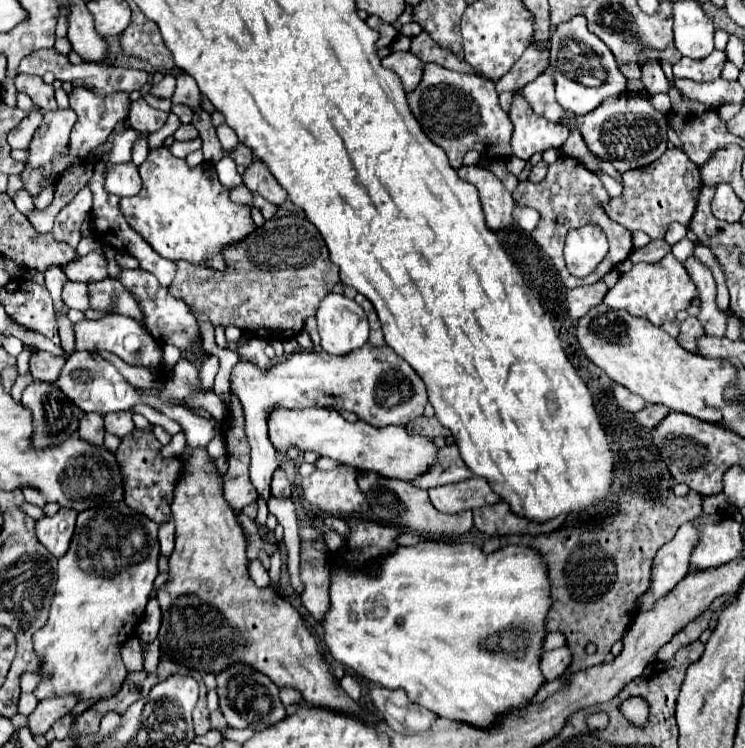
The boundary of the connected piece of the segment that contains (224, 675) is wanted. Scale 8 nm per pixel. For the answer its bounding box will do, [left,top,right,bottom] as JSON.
[216,661,286,731]

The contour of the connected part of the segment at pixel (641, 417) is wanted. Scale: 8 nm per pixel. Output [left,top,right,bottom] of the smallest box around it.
[634,405,670,429]

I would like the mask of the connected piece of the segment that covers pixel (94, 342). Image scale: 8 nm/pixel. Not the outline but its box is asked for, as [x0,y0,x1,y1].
[74,315,162,367]

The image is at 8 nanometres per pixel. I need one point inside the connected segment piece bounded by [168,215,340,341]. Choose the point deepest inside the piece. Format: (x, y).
(275, 280)

